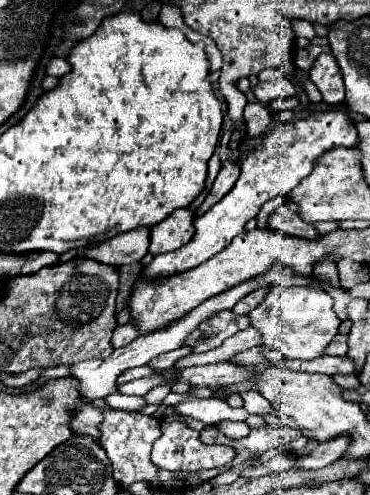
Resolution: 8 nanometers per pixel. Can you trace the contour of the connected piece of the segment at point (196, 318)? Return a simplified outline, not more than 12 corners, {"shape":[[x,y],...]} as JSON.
{"shape":[[288,269],[206,299],[166,327],[72,365],[88,401],[116,393],[118,377],[184,345],[198,325],[260,285],[308,285]]}

